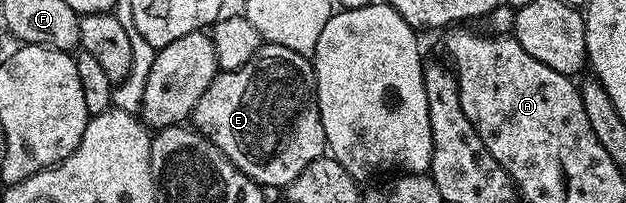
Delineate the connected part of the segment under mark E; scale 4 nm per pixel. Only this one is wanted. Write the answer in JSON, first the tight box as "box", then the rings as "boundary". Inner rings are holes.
{"box":[193,45,327,187],"boundary":[[[260,45],[259,51],[241,68],[216,74],[213,84],[205,90],[205,96],[201,96],[195,105],[193,126],[217,148],[221,148],[224,156],[260,187],[290,186],[305,172],[305,168],[309,168],[311,162],[324,157],[327,150],[312,59],[293,52],[293,48]]]}

